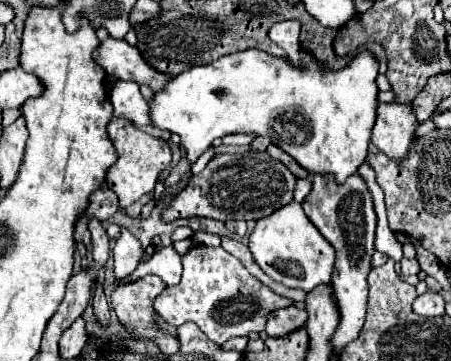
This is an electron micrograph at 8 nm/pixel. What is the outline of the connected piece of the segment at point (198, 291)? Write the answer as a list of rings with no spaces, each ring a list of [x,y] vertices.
[[[197,244],[183,258],[183,276],[177,286],[167,286],[155,298],[155,312],[171,326],[179,328],[185,322],[195,322],[205,336],[223,344],[235,336],[249,336],[251,332],[263,332],[265,320],[271,310],[287,308],[293,300],[277,296],[257,278],[253,278],[239,258],[227,250]]]

